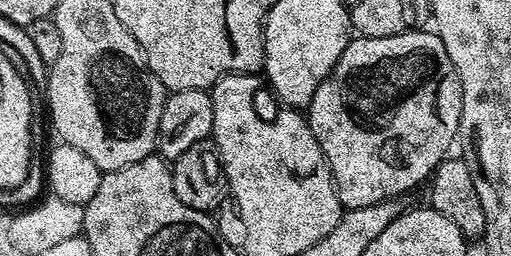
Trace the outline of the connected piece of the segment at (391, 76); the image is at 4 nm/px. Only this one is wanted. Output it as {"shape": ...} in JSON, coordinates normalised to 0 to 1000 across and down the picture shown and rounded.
{"shape":[[[808,117],[771,133],[769,141],[750,141],[748,148],[724,148],[722,141],[697,141],[683,152],[677,195],[669,195],[669,227],[654,258],[654,273],[634,309],[630,336],[614,367],[614,383],[603,402],[599,426],[599,465],[614,539],[622,539],[622,570],[630,570],[630,602],[650,668],[650,691],[658,715],[658,754],[667,801],[675,816],[706,813],[708,805],[732,805],[732,789],[748,789],[761,773],[783,773],[804,734],[814,734],[822,715],[843,691],[845,676],[861,637],[879,605],[877,594],[896,547],[900,512],[900,465],[904,461],[904,336],[896,289],[888,273],[888,242],[881,242],[881,211],[873,211],[873,180],[865,180],[859,141],[851,121]]]}

